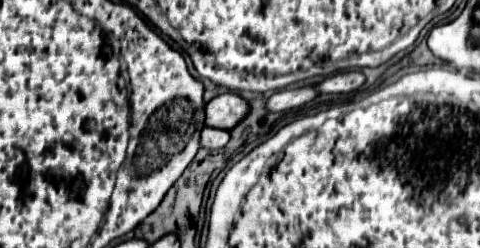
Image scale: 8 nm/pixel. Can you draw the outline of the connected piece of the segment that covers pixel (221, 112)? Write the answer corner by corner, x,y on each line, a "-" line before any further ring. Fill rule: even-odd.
224,93
206,103
204,113
206,113
206,123
204,123
206,127
232,129
234,123
238,123
248,113
248,105
236,93

